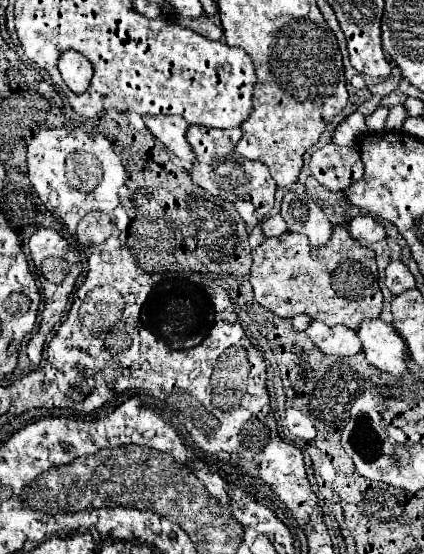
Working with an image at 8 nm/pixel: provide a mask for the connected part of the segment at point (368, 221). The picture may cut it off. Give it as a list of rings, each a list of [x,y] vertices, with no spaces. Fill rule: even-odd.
[[[356,215],[350,219],[350,235],[358,241],[366,241],[366,243],[374,243],[374,241],[382,241],[386,237],[386,229],[384,225],[374,219],[372,215]]]

